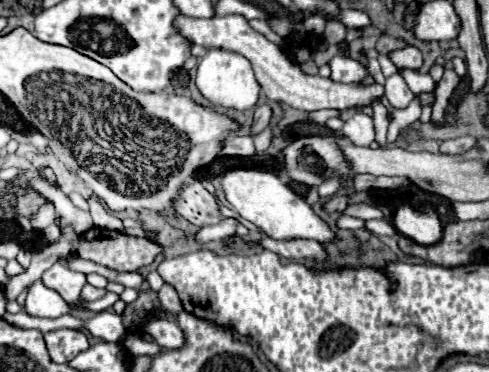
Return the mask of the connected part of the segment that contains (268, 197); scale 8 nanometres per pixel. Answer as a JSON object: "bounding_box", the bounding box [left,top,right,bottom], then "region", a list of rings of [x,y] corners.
{"bounding_box":[220,167,338,245],"region":[[[250,167],[250,169],[228,169],[220,175],[220,187],[224,191],[226,201],[230,207],[246,221],[254,223],[258,231],[262,231],[270,239],[314,239],[320,245],[338,241],[336,233],[328,227],[326,221],[322,221],[314,209],[298,197],[286,183],[280,181],[278,175],[266,169]]]}

